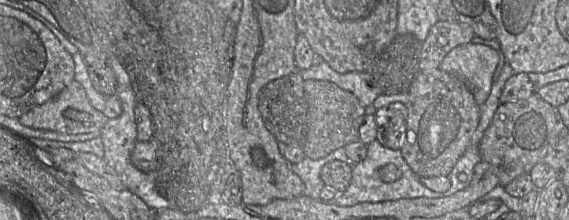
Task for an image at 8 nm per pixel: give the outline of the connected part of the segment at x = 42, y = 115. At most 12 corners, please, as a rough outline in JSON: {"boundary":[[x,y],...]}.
{"boundary":[[72,80],[18,118],[69,135],[100,131],[108,118]]}

